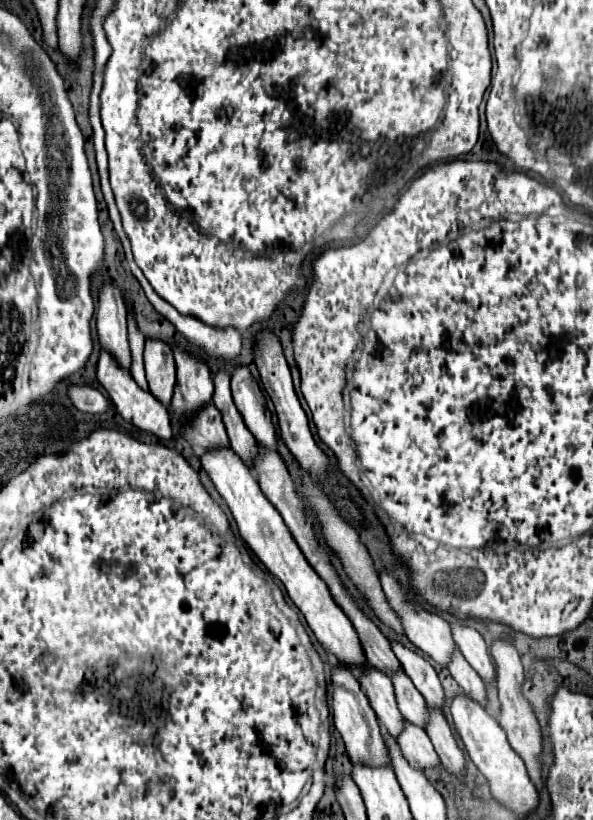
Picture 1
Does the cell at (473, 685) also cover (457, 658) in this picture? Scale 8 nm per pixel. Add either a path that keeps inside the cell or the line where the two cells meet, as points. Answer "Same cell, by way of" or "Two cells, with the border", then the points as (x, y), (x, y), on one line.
Same cell, by way of (473, 683)

